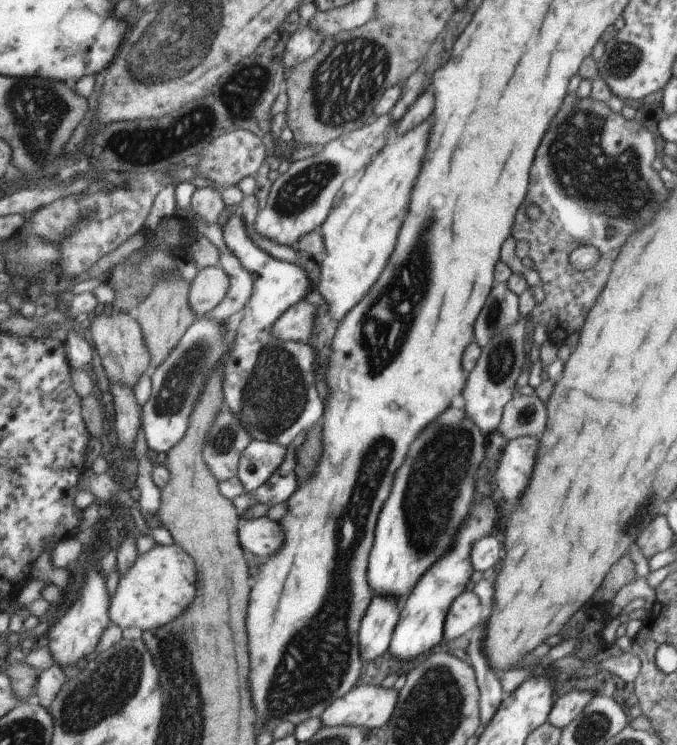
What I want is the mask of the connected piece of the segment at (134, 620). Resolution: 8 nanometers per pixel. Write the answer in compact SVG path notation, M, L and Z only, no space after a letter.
M160 545L145 554L139 556L139 561L133 566L133 569L119 581L116 594L111 604L111 620L125 630L136 627L142 631L154 630L170 622L174 622L178 616L182 616L190 604L198 596L198 564L196 560L184 550L182 546Z

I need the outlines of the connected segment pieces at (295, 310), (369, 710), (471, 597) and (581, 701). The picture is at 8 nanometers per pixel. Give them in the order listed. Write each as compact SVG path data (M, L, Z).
M308 300L291 306L273 326L273 335L285 341L306 342L312 336L318 308Z
M382 685L356 686L334 701L321 716L321 724L384 728L394 712L399 692Z
M464 591L450 605L443 628L443 639L456 640L462 634L470 635L482 622L480 599L474 592Z
M573 687L555 701L547 722L563 729L567 727L594 698L588 690L579 690Z

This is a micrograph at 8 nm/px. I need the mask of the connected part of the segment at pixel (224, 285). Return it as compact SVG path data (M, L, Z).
M215 265L203 268L192 282L191 303L198 316L218 308L231 292L231 274Z

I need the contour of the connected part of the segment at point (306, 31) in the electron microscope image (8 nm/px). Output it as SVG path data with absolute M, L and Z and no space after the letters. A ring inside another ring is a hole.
M302 24L287 42L285 54L282 55L284 68L292 68L310 58L321 47L324 37L326 36Z

